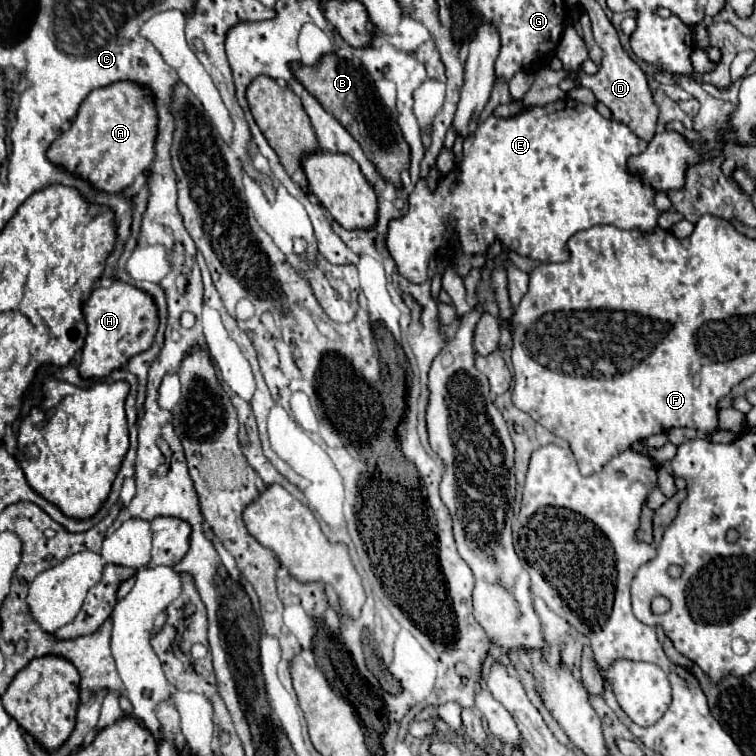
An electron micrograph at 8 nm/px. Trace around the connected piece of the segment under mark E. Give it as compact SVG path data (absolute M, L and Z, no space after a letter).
M569 97L567 99L559 99L555 103L549 103L545 107L527 109L527 111L523 111L517 117L511 117L511 119L489 117L485 123L479 125L479 129L475 131L475 137L465 139L465 143L463 143L463 161L461 161L461 173L459 173L459 177L455 177L455 173L449 173L449 177L445 177L445 179L439 181L435 193L431 193L427 189L427 181L425 179L419 179L415 191L409 197L409 209L407 209L405 217L389 223L387 249L389 249L391 257L395 259L397 269L399 269L399 273L403 277L407 277L411 283L423 283L427 279L427 263L429 263L429 257L435 255L441 247L449 247L451 249L451 239L455 235L459 235L459 239L461 239L463 253L469 253L469 255L485 253L487 247L493 241L501 241L503 247L507 247L509 251L517 251L521 255L527 255L527 257L533 257L533 259L539 259L539 261L545 261L547 263L547 261L569 261L569 249L567 249L569 237L575 235L577 231L585 231L585 229L589 229L593 225L607 223L607 225L613 225L617 229L639 231L639 233L653 233L657 229L657 219L659 219L659 211L657 211L657 207L653 203L653 195L655 193L653 193L653 189L649 185L645 185L641 181L641 177L627 173L627 159L631 155L643 153L645 147L647 147L647 143L643 139L635 137L635 133L631 133L631 129L627 129L627 125L617 123L617 121L611 121L611 119L605 119L595 107L585 105L585 103L577 103L577 101L569 99Z

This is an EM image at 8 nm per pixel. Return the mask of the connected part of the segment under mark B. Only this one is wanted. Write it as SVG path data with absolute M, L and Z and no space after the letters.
M327 53L321 57L315 69L307 69L305 65L293 65L295 77L305 85L305 89L327 109L359 143L369 161L375 165L377 173L395 187L401 187L401 173L409 169L411 151L409 145L397 125L397 119L391 117L391 111L379 99L373 79L365 71L365 67L355 65L337 57L335 53Z

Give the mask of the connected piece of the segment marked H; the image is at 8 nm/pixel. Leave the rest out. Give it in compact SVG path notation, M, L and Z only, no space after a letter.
M123 281L93 289L83 309L89 333L79 357L79 373L87 379L105 377L111 371L121 369L133 355L147 351L159 327L159 315L153 297Z

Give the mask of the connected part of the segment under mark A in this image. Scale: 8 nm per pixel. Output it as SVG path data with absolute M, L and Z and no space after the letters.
M117 81L87 95L71 129L57 137L47 157L65 171L89 179L97 189L119 193L133 185L153 163L157 123L157 105L151 89L133 81Z

